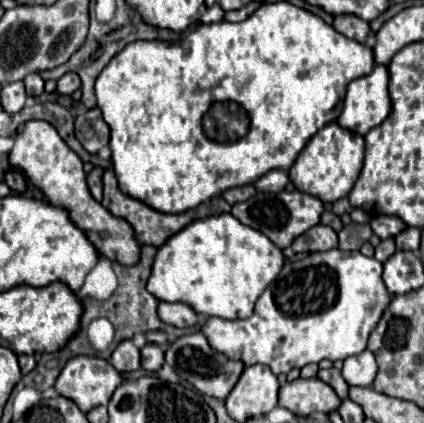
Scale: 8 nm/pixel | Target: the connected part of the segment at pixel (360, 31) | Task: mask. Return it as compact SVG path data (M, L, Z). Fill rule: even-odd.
M336 16L334 18L334 30L340 34L364 44L366 38L372 34L370 24L366 20L360 20L358 16Z

